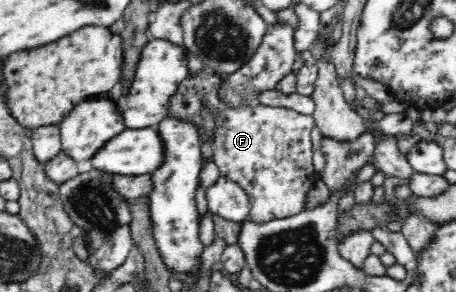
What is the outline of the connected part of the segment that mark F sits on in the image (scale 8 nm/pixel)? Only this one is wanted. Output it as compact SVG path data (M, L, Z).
M263 104L237 109L223 107L218 113L212 158L221 176L247 192L249 220L265 223L291 217L303 210L307 191L317 180L311 142L311 131L315 127L312 116L286 107Z

